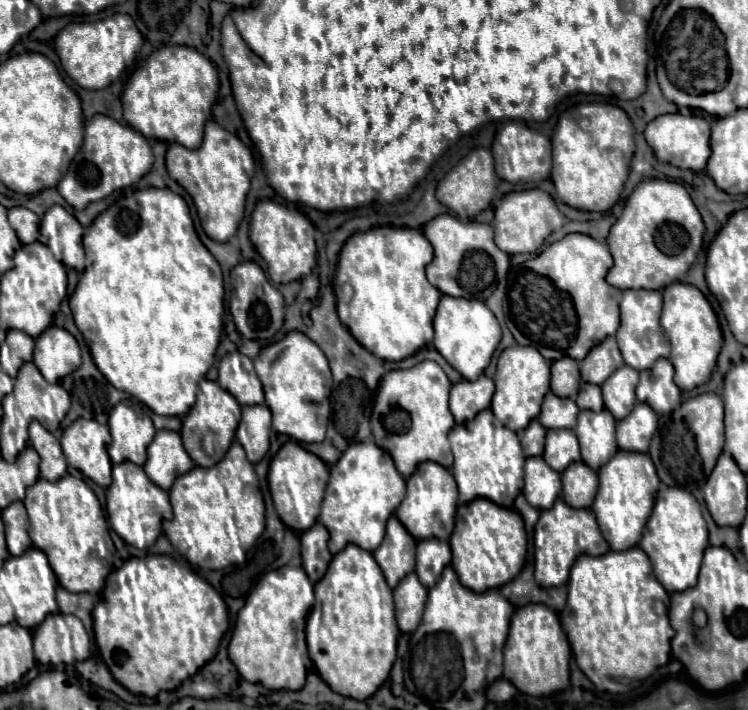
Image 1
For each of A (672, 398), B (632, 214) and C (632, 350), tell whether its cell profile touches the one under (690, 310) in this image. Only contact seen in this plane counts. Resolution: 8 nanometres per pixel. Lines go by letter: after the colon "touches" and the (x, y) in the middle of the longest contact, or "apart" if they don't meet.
A: touches (673, 375)
B: touches (670, 283)
C: touches (662, 326)

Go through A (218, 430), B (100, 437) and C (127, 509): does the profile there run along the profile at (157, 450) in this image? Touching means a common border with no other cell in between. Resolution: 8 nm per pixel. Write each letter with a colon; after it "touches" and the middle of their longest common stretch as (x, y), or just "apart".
A: touches (186, 449)
B: apart
C: touches (152, 481)

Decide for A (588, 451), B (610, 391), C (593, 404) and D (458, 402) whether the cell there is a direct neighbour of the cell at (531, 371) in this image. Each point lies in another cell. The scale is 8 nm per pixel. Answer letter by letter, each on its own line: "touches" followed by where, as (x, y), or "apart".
A: apart
B: apart
C: apart
D: touches (493, 392)

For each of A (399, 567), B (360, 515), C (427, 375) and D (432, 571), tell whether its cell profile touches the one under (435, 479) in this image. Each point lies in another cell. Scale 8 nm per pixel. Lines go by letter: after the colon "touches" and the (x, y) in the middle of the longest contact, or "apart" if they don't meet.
A: touches (405, 528)
B: touches (402, 499)
C: touches (432, 462)
D: touches (434, 538)

